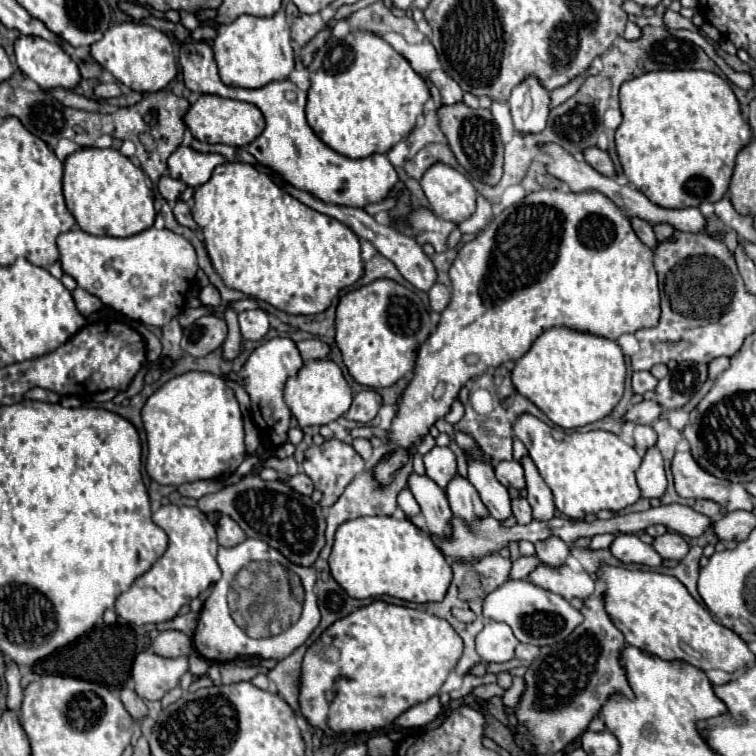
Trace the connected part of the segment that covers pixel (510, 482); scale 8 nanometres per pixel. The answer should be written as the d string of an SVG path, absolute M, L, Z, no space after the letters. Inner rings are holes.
M504 460L504 462L498 462L496 466L494 466L494 470L496 470L496 478L506 486L506 488L516 488L516 490L522 490L524 486L526 486L526 482L524 482L524 470L522 470L522 466L520 466L520 462L516 462L516 460Z

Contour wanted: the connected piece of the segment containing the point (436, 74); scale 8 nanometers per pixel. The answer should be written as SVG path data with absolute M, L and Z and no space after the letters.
M436 68L430 72L430 80L440 88L442 102L460 102L462 100L462 88L454 78L450 78L442 68Z

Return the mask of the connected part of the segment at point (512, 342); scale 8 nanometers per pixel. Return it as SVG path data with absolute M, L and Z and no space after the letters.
M538 190L538 192L530 192L524 196L524 200L518 206L506 208L500 216L496 216L486 230L482 230L472 242L464 244L456 256L456 260L450 266L450 280L452 280L452 302L450 306L442 312L440 324L436 326L436 330L430 334L430 338L418 348L418 358L416 358L416 376L412 378L412 382L408 384L408 388L402 394L402 404L398 408L396 418L392 420L392 428L390 428L390 438L398 444L398 446L416 446L418 440L428 434L428 428L442 416L446 416L446 412L450 410L454 398L458 396L460 388L470 380L480 376L486 368L496 368L508 360L518 360L522 358L528 348L532 346L532 342L546 330L554 328L554 326L568 326L574 330L582 330L582 332L590 332L596 336L604 336L610 340L616 340L620 334L626 332L636 332L640 328L652 328L658 324L660 318L660 290L656 284L656 270L654 270L654 262L652 262L654 254L648 246L644 246L640 242L640 238L634 234L630 220L618 210L618 206L614 206L614 202L610 202L610 198L606 198L604 194L590 190L590 192L562 192L562 190Z

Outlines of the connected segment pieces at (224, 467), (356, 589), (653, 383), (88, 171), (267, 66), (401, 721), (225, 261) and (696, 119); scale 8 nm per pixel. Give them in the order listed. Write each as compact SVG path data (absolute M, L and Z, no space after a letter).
M186 372L164 382L146 400L142 408L142 422L148 438L146 472L158 484L180 486L186 482L208 480L208 478L228 478L246 456L242 412L238 408L236 396L220 376L214 376L210 372Z
M370 516L344 522L328 558L332 578L352 596L394 596L408 602L440 602L450 586L450 564L434 540L406 518Z
M634 372L632 374L632 388L636 394L644 394L648 390L654 390L658 386L658 380L650 372Z
M82 148L64 160L64 198L78 226L96 236L134 236L154 224L154 198L150 180L130 158L114 148Z
M284 10L270 18L242 14L232 24L216 26L218 36L212 44L220 78L234 88L262 88L276 80L286 80L294 70L294 54L290 46L290 28Z
M432 696L430 700L422 702L422 704L416 704L412 708L408 708L406 712L402 712L394 724L396 726L402 726L402 728L420 728L420 726L426 726L430 724L438 712L440 712L440 702L438 702L438 696Z
M224 162L216 166L210 180L194 192L192 216L202 228L208 256L224 284L288 314L324 312L342 288L352 286L364 274L358 236L346 224L304 206L250 164Z
M706 70L646 72L620 86L620 110L622 124L616 130L616 152L630 184L650 202L662 208L690 208L702 202L718 202L726 194L736 154L750 142L752 132L724 78Z

